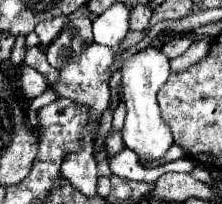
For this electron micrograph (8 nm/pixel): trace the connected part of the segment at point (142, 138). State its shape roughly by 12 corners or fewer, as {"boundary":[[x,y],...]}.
{"boundary":[[160,49],[124,53],[124,145],[160,161],[174,143],[156,93],[170,75]]}

